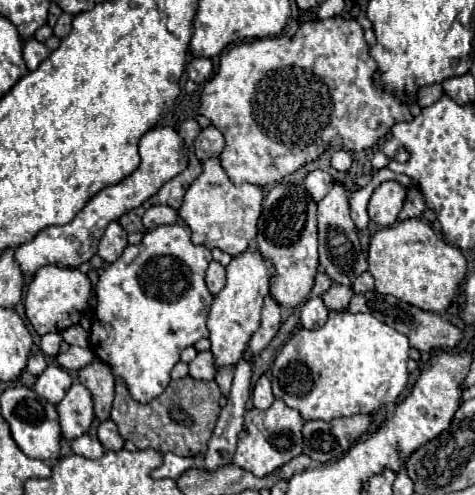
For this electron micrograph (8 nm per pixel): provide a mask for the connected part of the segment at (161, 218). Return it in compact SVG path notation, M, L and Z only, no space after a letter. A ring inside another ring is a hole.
M152 206L142 216L142 224L144 224L146 232L160 224L174 224L176 220L178 220L178 212L168 206Z

